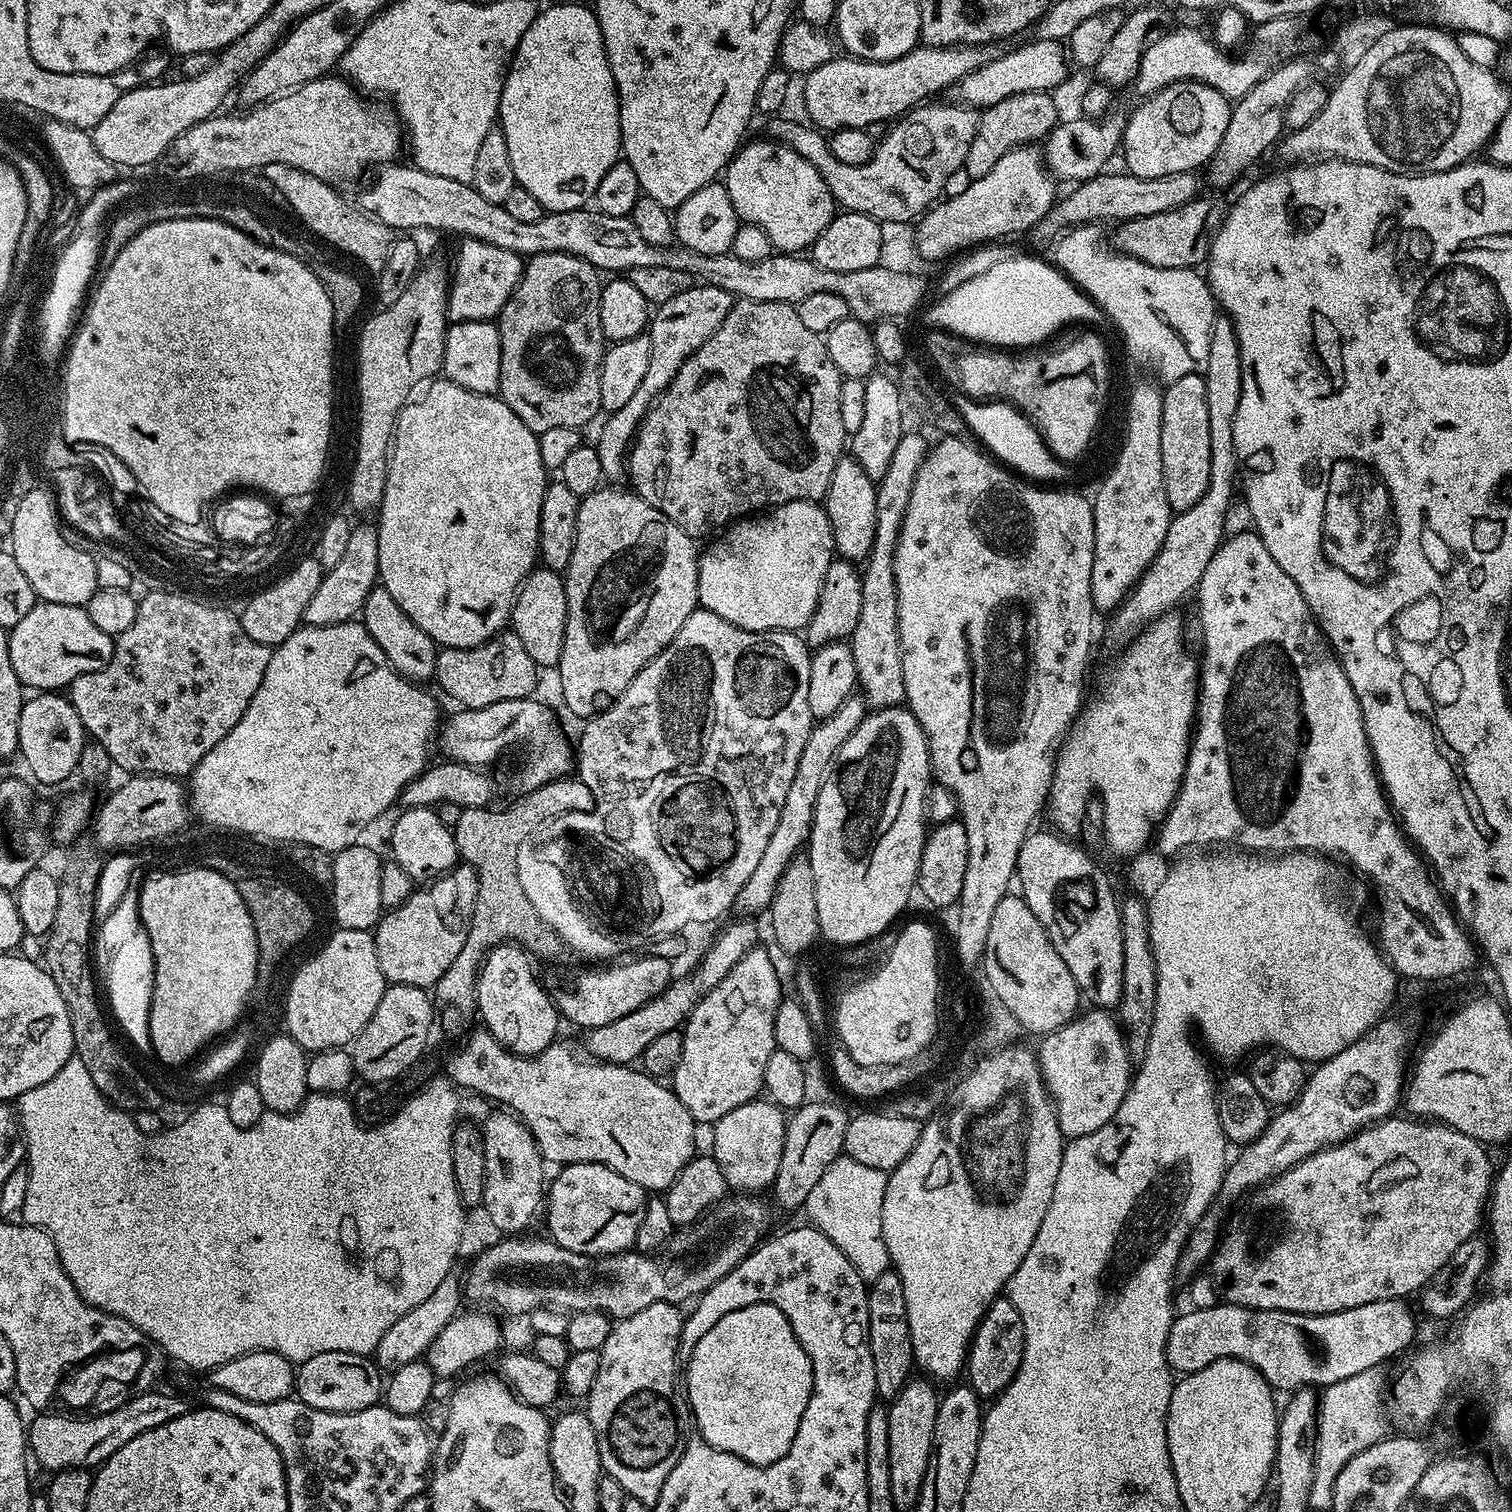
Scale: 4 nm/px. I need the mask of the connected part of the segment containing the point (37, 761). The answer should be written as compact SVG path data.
M44 690L39 694L27 697L22 706L22 719L18 722L18 742L20 743L19 759L24 759L26 767L32 771L31 779L37 785L60 784L68 780L80 767L80 755L86 743L86 733L82 726L82 718L78 718L78 710L74 710L71 700L67 695L57 694L52 690Z

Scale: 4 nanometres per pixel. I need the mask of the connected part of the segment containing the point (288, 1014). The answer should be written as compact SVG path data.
M337 927L335 931L328 941L323 941L317 958L300 972L299 979L292 979L295 987L290 987L292 994L289 1004L282 1008L282 1015L288 1023L287 1035L291 1036L294 1042L298 1042L308 1054L351 1045L362 1026L370 1022L370 1014L374 1014L378 1002L382 1002L382 994L386 987L382 966L378 966L375 935L371 931L363 932L341 927Z

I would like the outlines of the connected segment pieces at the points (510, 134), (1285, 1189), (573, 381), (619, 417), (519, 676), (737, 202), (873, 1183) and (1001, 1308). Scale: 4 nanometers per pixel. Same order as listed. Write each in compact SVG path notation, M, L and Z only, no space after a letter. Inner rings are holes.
M552 4L545 12L544 9L537 11L530 30L526 30L526 34L522 34L522 42L518 42L516 53L512 56L512 62L504 74L498 127L504 132L506 150L510 150L510 166L514 166L514 178L517 185L530 190L530 194L534 194L534 198L538 198L538 202L542 202L542 206L547 211L561 212L562 210L583 208L595 197L598 182L602 182L606 170L610 170L610 166L614 166L617 160L621 159L622 149L620 146L620 99L616 93L616 83L614 74L610 70L602 30L598 26L595 11L589 5L587 8L584 4Z
M1389 1118L1380 1121L1379 1124L1372 1124L1369 1128L1354 1133L1350 1139L1314 1153L1310 1158L1286 1170L1281 1176L1276 1176L1267 1184L1255 1189L1247 1197L1250 1207L1264 1208L1264 1216L1260 1212L1234 1213L1228 1229L1227 1224L1223 1229L1210 1261L1212 1280L1219 1289L1219 1295L1227 1303L1260 1308L1262 1311L1326 1315L1327 1312L1350 1310L1351 1307L1382 1302L1383 1299L1408 1298L1411 1292L1419 1293L1432 1276L1438 1274L1442 1266L1446 1266L1446 1262L1450 1262L1450 1254L1454 1254L1454 1250L1458 1250L1462 1242L1466 1242L1481 1231L1480 1223L1483 1225L1486 1220L1486 1209L1490 1203L1494 1179L1494 1164L1492 1168L1492 1160L1488 1157L1489 1149L1480 1141L1462 1134L1457 1128L1447 1127L1439 1122L1417 1122L1412 1118L1396 1119Z
M551 252L527 257L514 294L498 317L502 342L499 399L522 418L522 422L537 434L553 426L583 429L601 411L600 367L604 361L606 341L600 321L600 290L602 280L598 269L590 262L565 252Z
M700 282L695 286L685 286L678 294L674 294L674 298L659 305L651 313L646 329L650 338L650 363L646 365L646 375L642 377L638 390L634 390L626 406L607 417L608 421L600 428L600 437L594 440L598 462L602 462L605 477L625 475L628 450L636 439L636 432L640 429L644 415L652 409L656 399L666 391L670 382L674 382L674 374L678 374L684 363L715 334L718 326L722 326L733 303L734 297L726 290Z
M511 630L499 632L494 638L490 638L485 644L479 644L473 648L440 648L436 653L435 683L440 683L440 688L452 700L457 700L461 709L485 708L494 706L494 702L506 702L507 700L526 700L533 695L536 688L536 675L538 669L534 658L526 654L526 646L518 638L518 634Z
M771 138L763 139L756 140L753 144L745 143L733 156L722 176L724 189L730 194L730 202L734 202L734 210L741 221L766 230L766 238L770 238L772 247L777 253L803 253L811 249L818 234L822 234L822 230L830 226L832 217L837 215L838 205L832 199L826 182L822 182L818 170L814 170L814 166L810 166L810 162L802 158L802 154Z
M841 1155L818 1178L818 1186L810 1190L803 1206L803 1211L812 1219L809 1220L811 1227L826 1234L866 1282L877 1280L890 1268L886 1238L882 1238L882 1198L886 1198L888 1178L889 1173Z
M1006 1298L993 1300L972 1336L966 1361L967 1383L981 1398L995 1398L1010 1386L1024 1357L1024 1327L1018 1310Z

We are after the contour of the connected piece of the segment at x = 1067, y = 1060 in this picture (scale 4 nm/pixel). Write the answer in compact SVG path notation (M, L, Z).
M1108 1010L1088 1011L1092 1012L1081 1011L1066 1026L1047 1033L1038 1047L1040 1073L1048 1088L1048 1095L1052 1097L1058 1126L1065 1138L1094 1134L1094 1130L1106 1126L1106 1122L1114 1118L1118 1106L1122 1106L1134 1079L1134 1060L1128 1054L1128 1041L1124 1039L1117 1017Z

